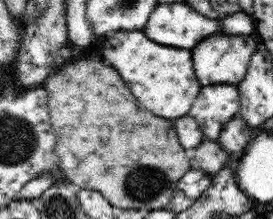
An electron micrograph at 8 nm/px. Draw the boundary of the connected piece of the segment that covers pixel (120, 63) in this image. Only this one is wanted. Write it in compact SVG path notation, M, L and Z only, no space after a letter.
M143 30L108 34L100 52L122 74L140 104L156 116L174 120L188 114L203 88L195 74L192 51L152 42Z

